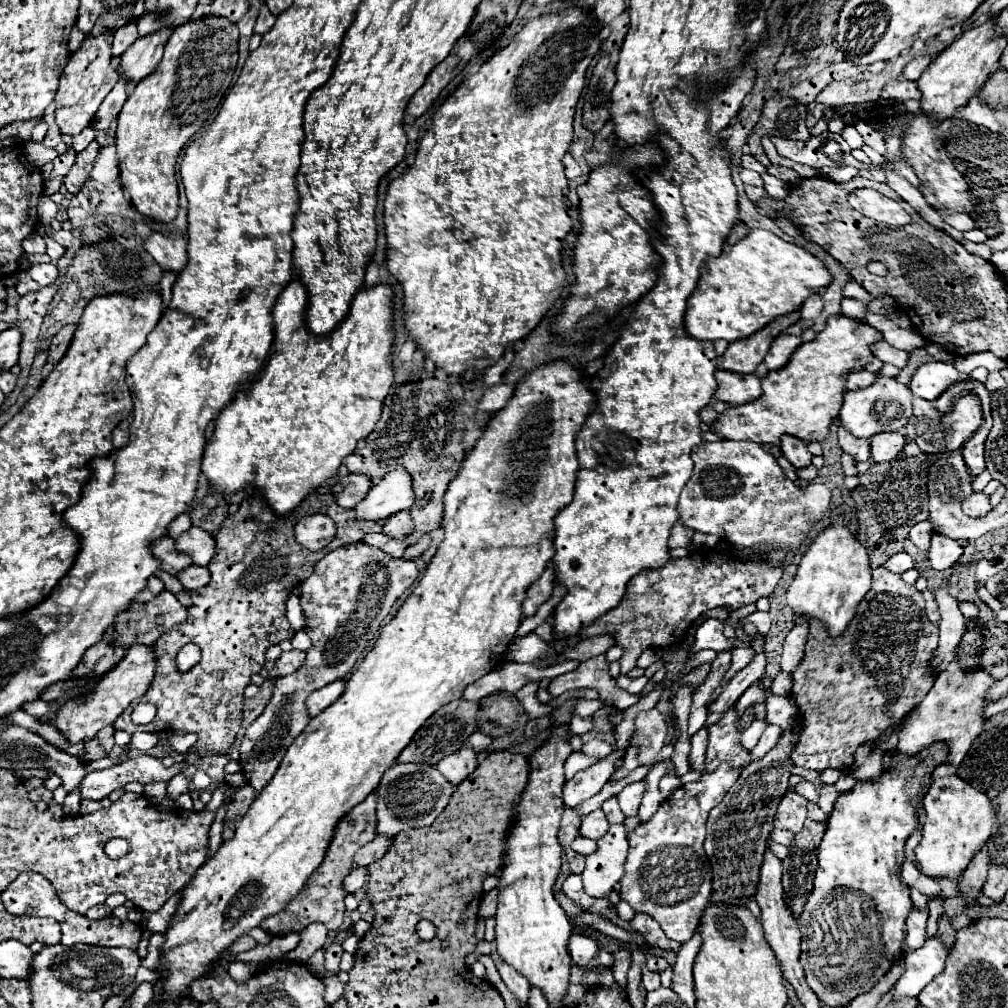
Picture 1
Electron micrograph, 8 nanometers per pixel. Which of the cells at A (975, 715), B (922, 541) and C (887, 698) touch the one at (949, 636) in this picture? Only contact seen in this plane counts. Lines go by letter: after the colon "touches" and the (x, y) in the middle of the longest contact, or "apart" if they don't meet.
A: touches (945, 668)
B: apart
C: touches (934, 653)

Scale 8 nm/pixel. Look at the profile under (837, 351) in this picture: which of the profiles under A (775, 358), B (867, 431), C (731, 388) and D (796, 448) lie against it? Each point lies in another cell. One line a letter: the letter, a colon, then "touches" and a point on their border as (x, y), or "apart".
A: touches (787, 362)
B: touches (840, 405)
C: touches (754, 399)
D: touches (792, 435)

